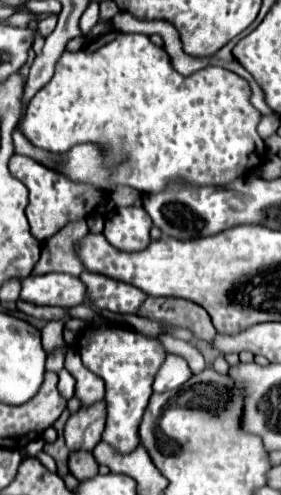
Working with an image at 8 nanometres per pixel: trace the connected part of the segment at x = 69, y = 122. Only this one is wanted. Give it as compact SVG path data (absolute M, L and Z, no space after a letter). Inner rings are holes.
M110 32L110 34L102 34L102 36L94 38L94 40L90 40L78 52L64 52L62 54L60 62L56 64L56 74L54 74L52 82L48 82L44 88L40 88L36 92L36 96L28 102L26 116L22 118L22 122L20 122L18 128L20 128L20 132L24 134L24 138L30 144L34 144L36 148L48 150L52 154L64 154L70 148L74 148L76 144L84 144L84 142L104 144L110 150L114 150L114 156L116 156L116 152L122 152L124 154L124 162L116 168L114 180L120 182L120 184L132 186L132 188L136 188L140 192L146 192L146 194L156 194L156 192L164 190L164 186L168 184L168 180L174 180L174 178L184 180L184 182L190 182L190 184L198 184L198 186L226 186L232 180L250 174L252 170L256 170L262 164L264 142L262 142L262 138L256 132L262 114L252 106L250 96L252 96L252 90L250 90L248 82L244 78L240 78L238 74L230 72L230 70L224 70L220 66L208 66L208 68L202 68L202 70L198 70L198 72L194 72L190 76L178 76L178 72L172 66L170 56L164 52L164 48L154 46L148 36L144 36L144 34Z

